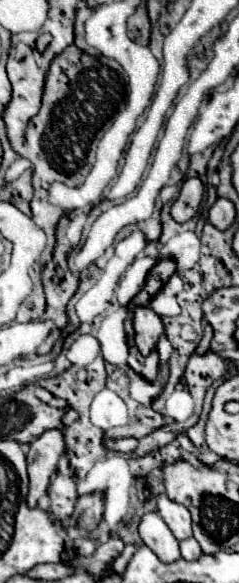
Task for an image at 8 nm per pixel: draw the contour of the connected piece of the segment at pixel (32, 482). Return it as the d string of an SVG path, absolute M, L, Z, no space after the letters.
M47 430L43 436L31 442L27 454L27 474L29 474L29 494L27 506L37 508L39 498L47 494L49 480L57 470L57 460L65 452L65 440L59 430Z

